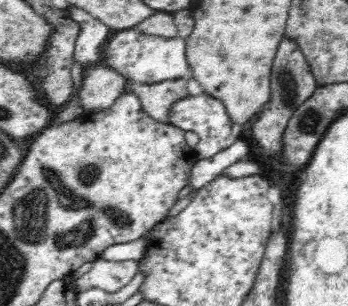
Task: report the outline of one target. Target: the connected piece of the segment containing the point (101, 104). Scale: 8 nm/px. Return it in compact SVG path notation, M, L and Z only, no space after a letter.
M93 64L83 72L83 88L79 92L85 112L101 112L113 106L123 94L125 76L111 70L107 64Z

